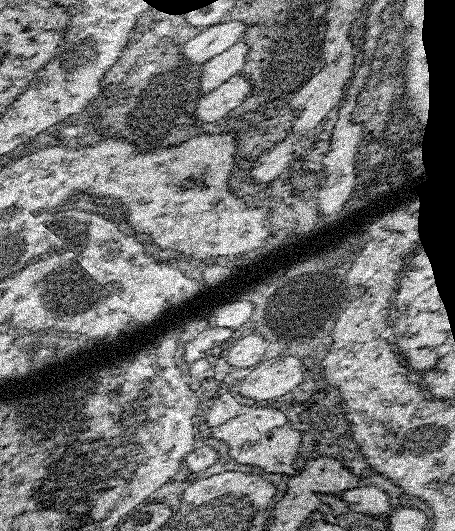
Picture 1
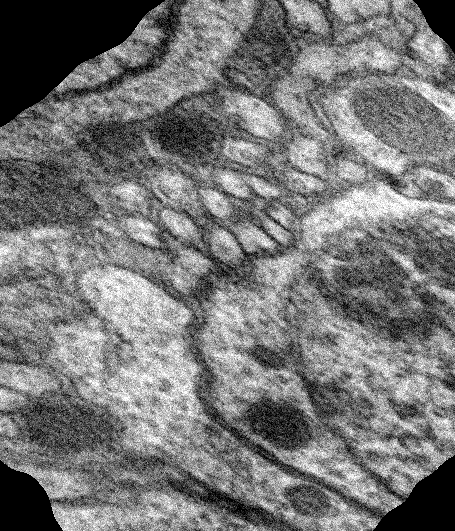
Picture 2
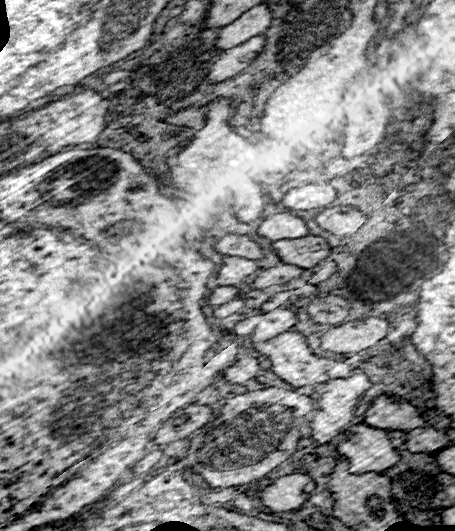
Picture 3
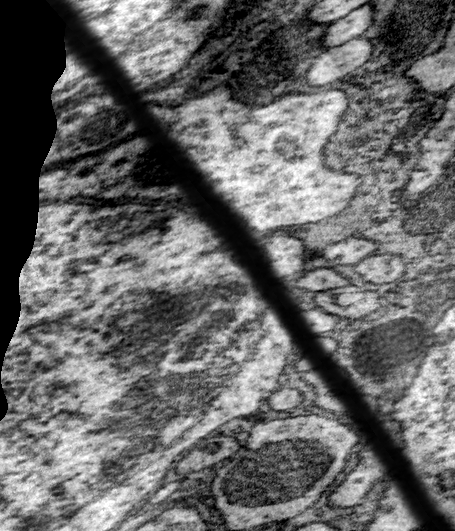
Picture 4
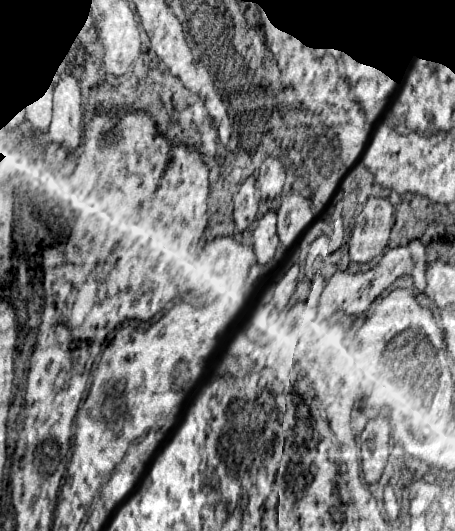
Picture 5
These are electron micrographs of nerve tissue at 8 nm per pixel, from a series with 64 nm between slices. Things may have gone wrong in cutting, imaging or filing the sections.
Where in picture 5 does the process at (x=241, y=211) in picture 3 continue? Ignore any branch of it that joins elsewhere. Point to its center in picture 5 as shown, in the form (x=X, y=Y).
(x=226, y=259)

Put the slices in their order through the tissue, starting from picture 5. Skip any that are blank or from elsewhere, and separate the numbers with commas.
5, 2, 4, 1, 3

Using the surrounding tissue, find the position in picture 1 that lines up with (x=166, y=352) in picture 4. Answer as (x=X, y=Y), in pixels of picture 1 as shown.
(x=82, y=417)

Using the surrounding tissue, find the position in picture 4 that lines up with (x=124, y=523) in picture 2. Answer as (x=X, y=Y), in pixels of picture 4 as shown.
(x=179, y=16)

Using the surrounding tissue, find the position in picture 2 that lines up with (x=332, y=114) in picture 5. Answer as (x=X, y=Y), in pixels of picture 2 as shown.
(x=76, y=118)

